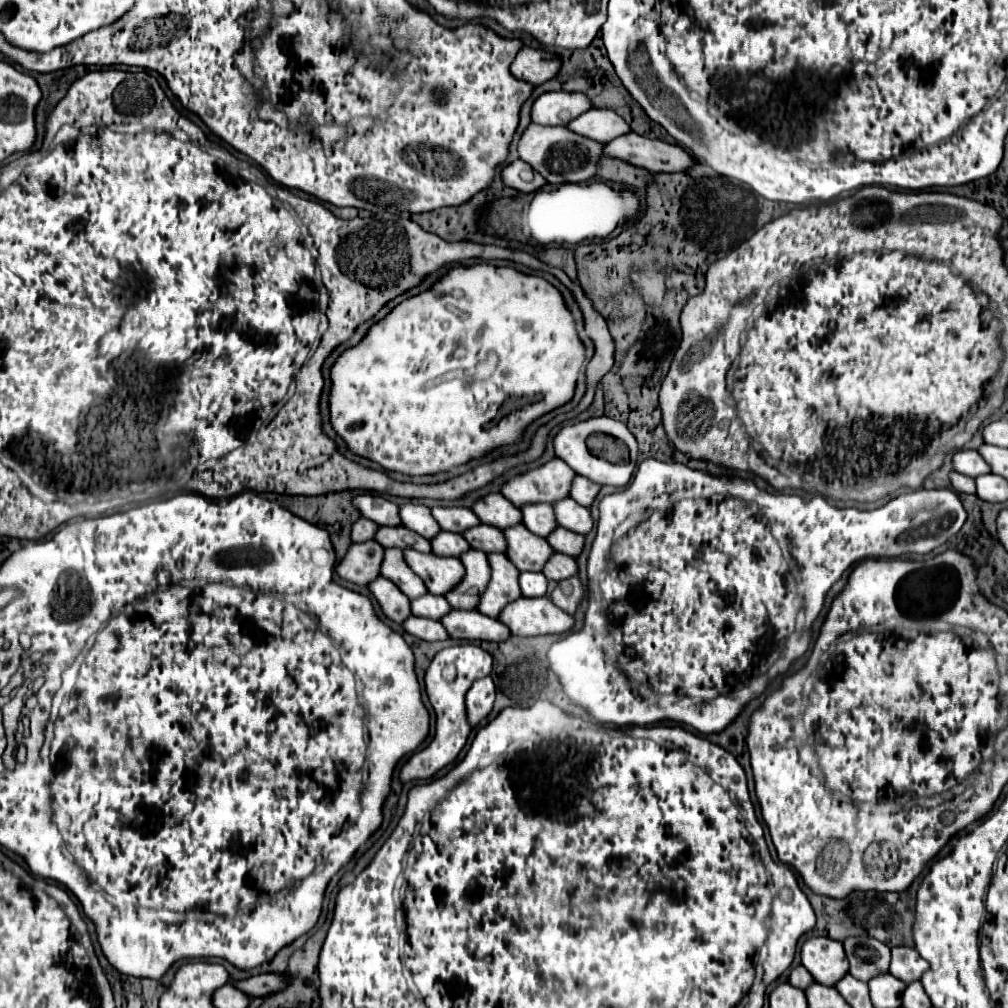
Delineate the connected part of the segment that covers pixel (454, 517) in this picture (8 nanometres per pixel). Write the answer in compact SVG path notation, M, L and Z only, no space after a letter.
M435 506L431 508L431 514L437 520L437 524L449 532L461 534L463 530L467 530L467 526L479 524L479 518L469 508L463 506Z

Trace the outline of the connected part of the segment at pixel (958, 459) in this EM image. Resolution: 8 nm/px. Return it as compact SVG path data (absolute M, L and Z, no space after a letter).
M957 450L953 454L953 470L959 474L977 478L979 474L985 474L991 468L987 466L987 462L983 462L983 458L977 450Z

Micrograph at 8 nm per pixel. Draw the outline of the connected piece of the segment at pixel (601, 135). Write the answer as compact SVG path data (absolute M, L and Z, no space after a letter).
M591 108L587 112L583 112L581 116L577 116L575 120L571 120L567 124L567 130L591 138L595 142L607 144L609 140L627 134L629 126L623 118L619 118L613 110L599 110L599 108Z

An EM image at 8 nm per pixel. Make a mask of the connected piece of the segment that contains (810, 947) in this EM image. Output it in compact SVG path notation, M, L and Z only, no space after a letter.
M815 936L801 946L801 964L811 972L815 982L833 986L847 972L847 958L839 940Z

